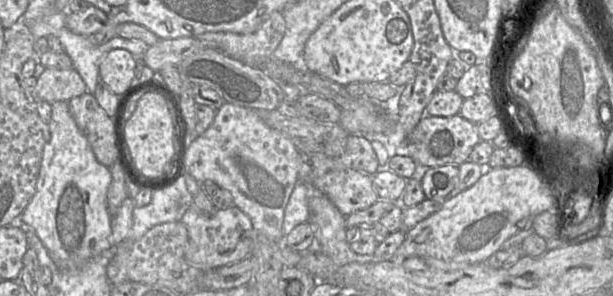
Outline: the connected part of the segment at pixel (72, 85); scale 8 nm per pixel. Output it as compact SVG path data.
M45 68L37 78L35 96L50 104L57 101L68 102L87 92L87 87L79 73L69 70Z

